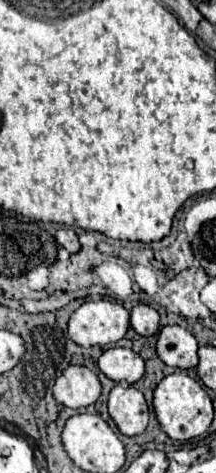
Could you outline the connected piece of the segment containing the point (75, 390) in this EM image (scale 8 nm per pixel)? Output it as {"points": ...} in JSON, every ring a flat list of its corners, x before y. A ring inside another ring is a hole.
{"points":[[70,365,56,379,52,393,60,405,80,409,96,403,96,399,100,397,100,389,102,385,94,371,82,365]]}

